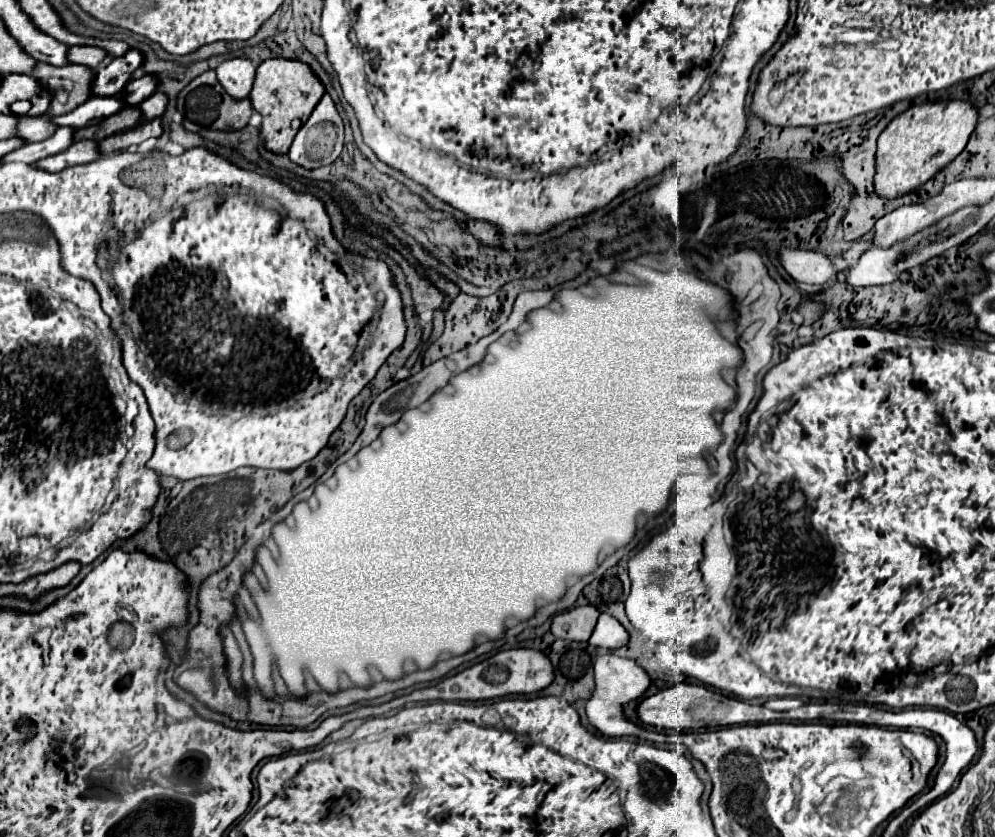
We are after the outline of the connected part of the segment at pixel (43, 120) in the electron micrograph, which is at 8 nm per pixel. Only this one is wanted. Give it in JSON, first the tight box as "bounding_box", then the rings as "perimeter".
{"bounding_box":[17,111,57,143],"perimeter":[[[47,111],[43,115],[37,115],[37,117],[29,117],[29,115],[23,115],[19,119],[19,127],[17,127],[17,135],[23,135],[29,143],[31,141],[43,141],[47,137],[51,137],[57,129],[57,125],[53,123],[53,115]]]}

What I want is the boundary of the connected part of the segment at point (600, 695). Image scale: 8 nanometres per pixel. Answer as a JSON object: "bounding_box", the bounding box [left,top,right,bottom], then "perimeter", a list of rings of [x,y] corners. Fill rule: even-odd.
{"bounding_box":[587,653,649,739],"perimeter":[[[605,653],[595,661],[595,679],[597,679],[595,681],[597,689],[591,695],[591,699],[587,701],[587,719],[589,719],[589,723],[605,737],[637,737],[637,739],[643,739],[645,729],[629,723],[623,717],[623,705],[645,693],[645,689],[649,687],[649,675],[633,659],[619,657],[615,653]],[[611,703],[615,703],[615,717],[613,719],[609,719]]]}

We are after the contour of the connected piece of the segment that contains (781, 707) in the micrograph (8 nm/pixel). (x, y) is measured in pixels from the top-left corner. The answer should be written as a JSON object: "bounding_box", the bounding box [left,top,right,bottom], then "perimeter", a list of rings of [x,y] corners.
{"bounding_box":[765,697,803,711],"perimeter":[[[787,697],[787,699],[769,699],[765,703],[769,709],[775,709],[775,711],[789,711],[789,709],[795,709],[795,707],[801,707],[803,701],[801,699],[793,699],[793,697]]]}

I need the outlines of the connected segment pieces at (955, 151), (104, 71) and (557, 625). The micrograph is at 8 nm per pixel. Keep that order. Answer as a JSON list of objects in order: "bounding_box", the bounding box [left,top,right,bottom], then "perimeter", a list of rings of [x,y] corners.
[{"bounding_box":[875,99,977,199],"perimeter":[[[961,99],[913,105],[911,109],[895,117],[895,121],[891,121],[877,139],[875,153],[877,195],[881,195],[883,199],[897,199],[919,189],[963,151],[975,125],[977,125],[975,109],[971,107],[971,103]]]},{"bounding_box":[93,49,145,95],"perimeter":[[[129,49],[117,59],[109,59],[103,67],[97,69],[93,81],[93,95],[117,95],[133,79],[135,71],[143,65],[145,55],[139,49]]]},{"bounding_box":[551,605,599,641],"perimeter":[[[591,605],[569,609],[553,617],[551,633],[567,641],[589,641],[593,627],[597,623],[597,617],[599,617],[599,611]]]}]

